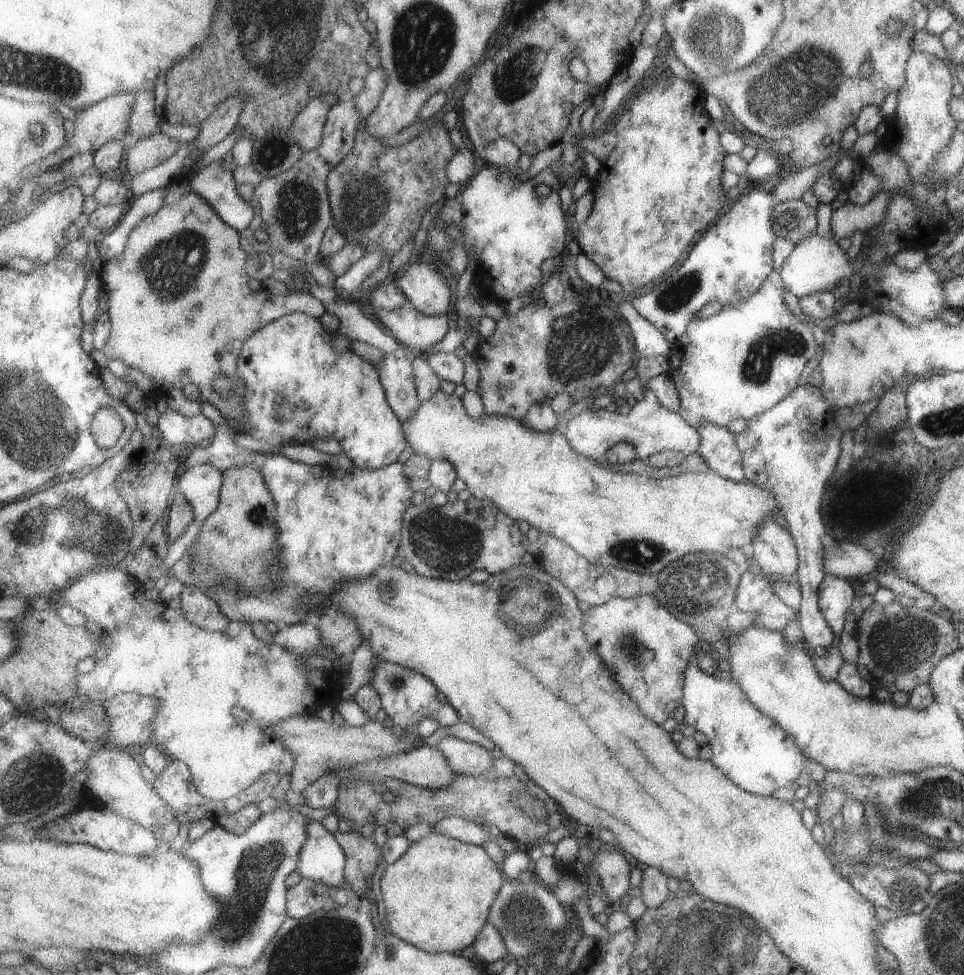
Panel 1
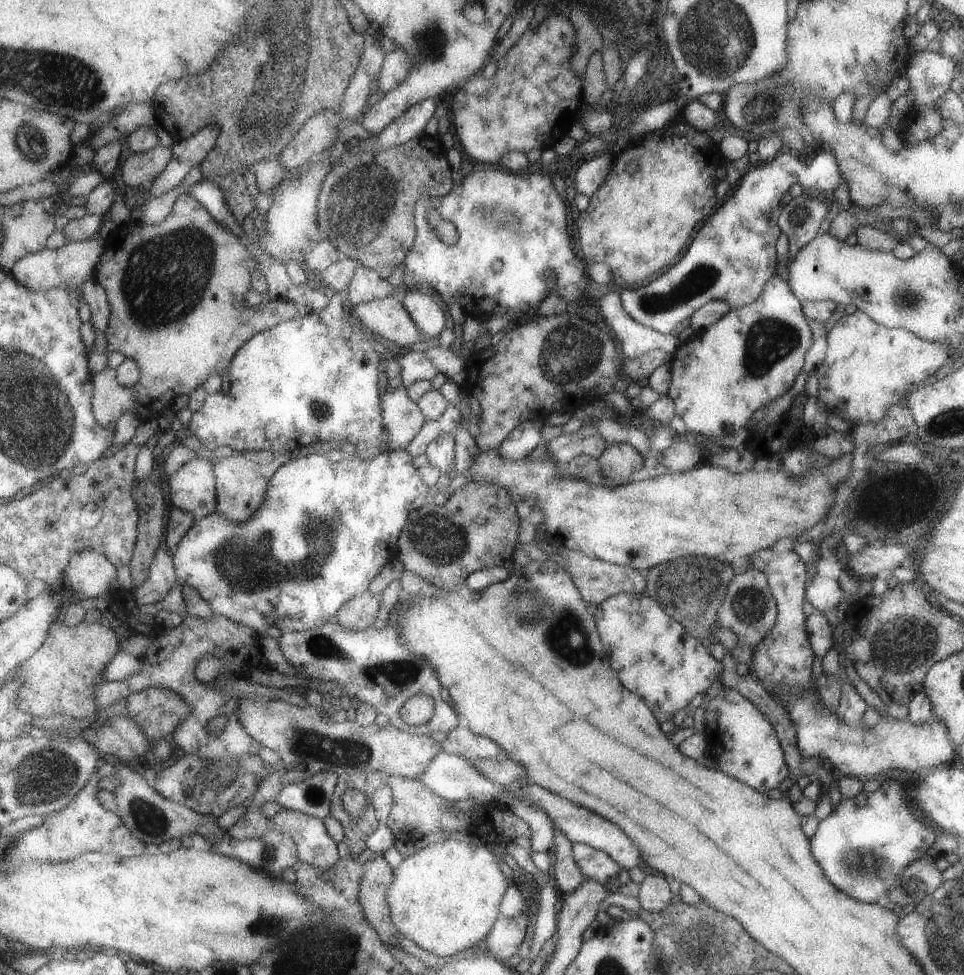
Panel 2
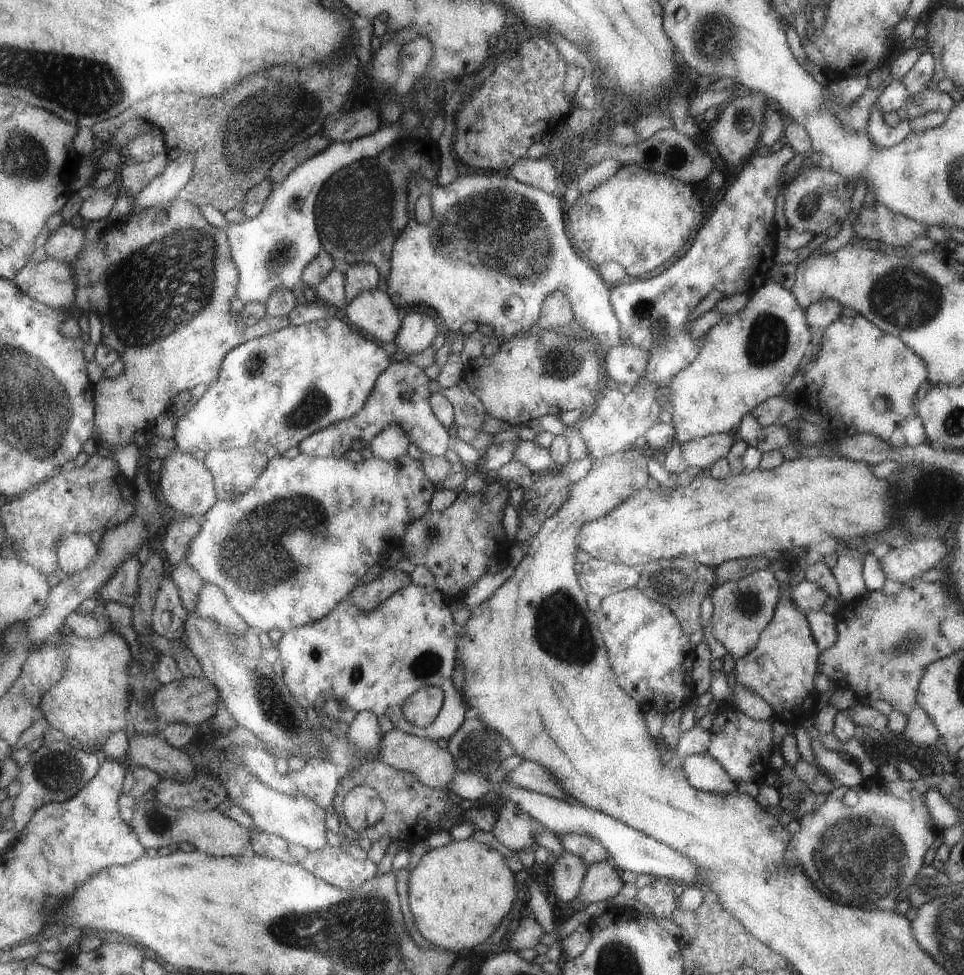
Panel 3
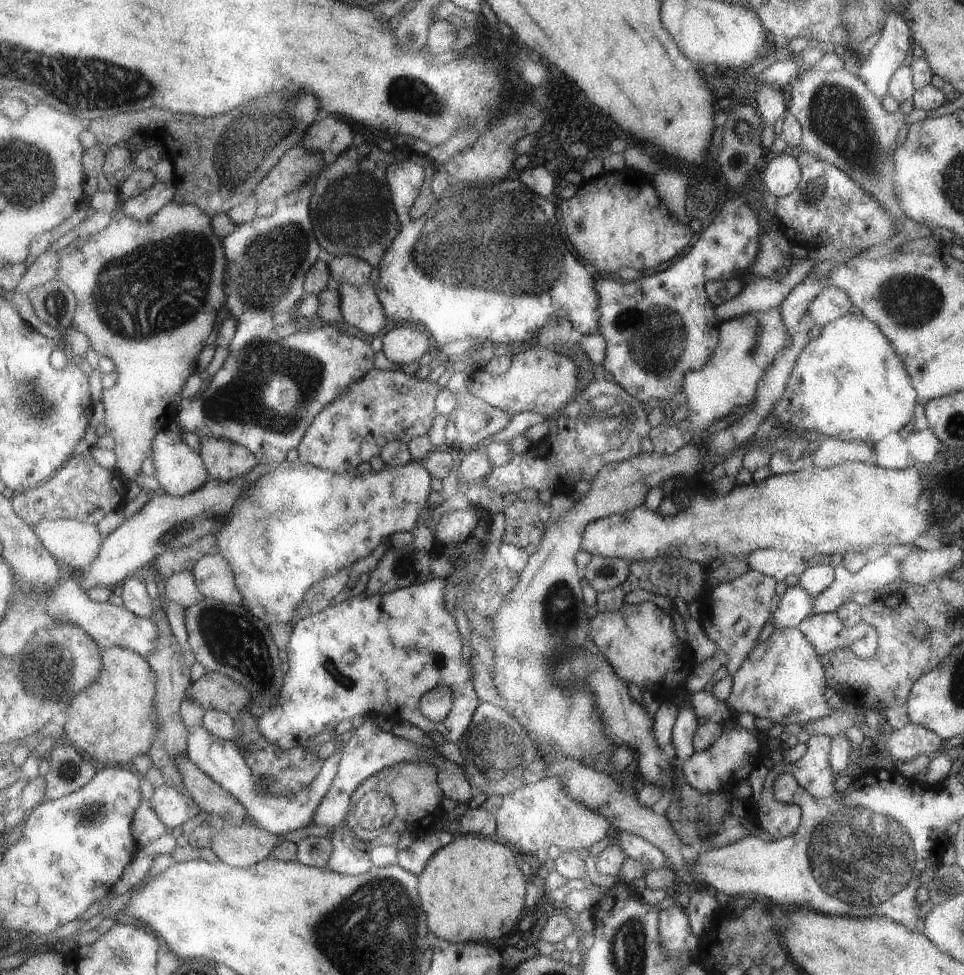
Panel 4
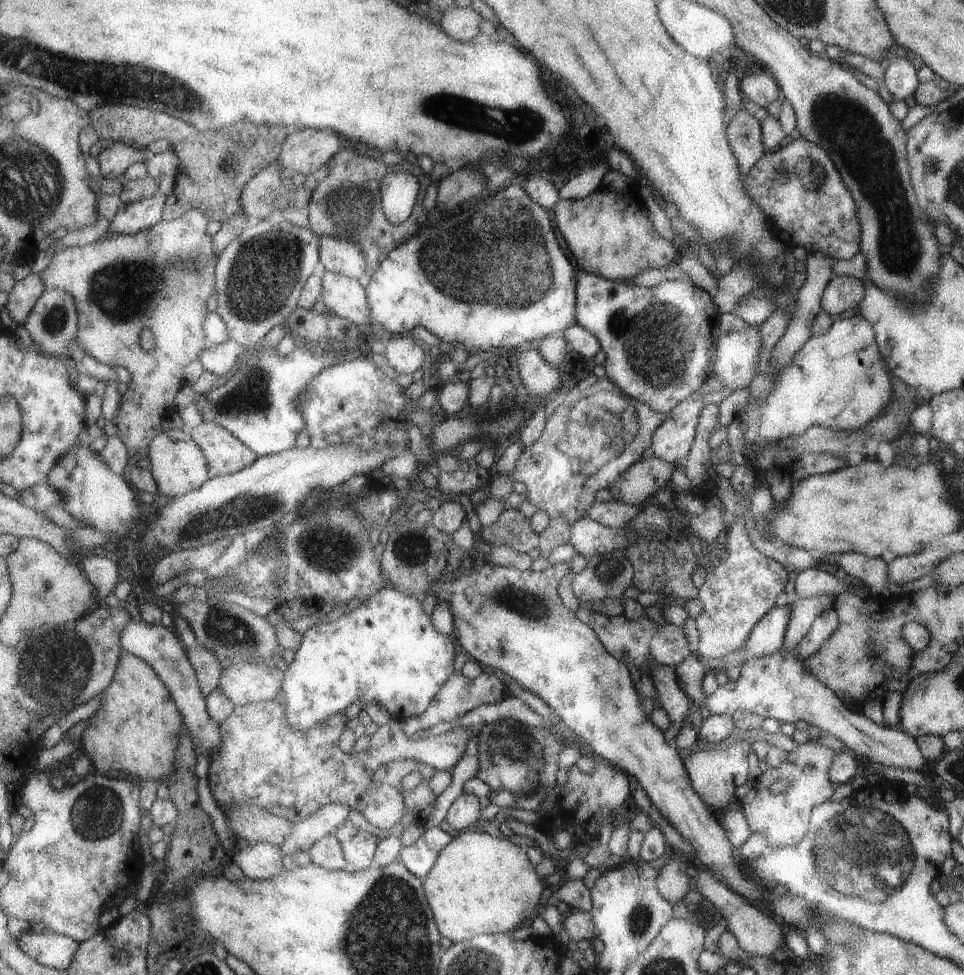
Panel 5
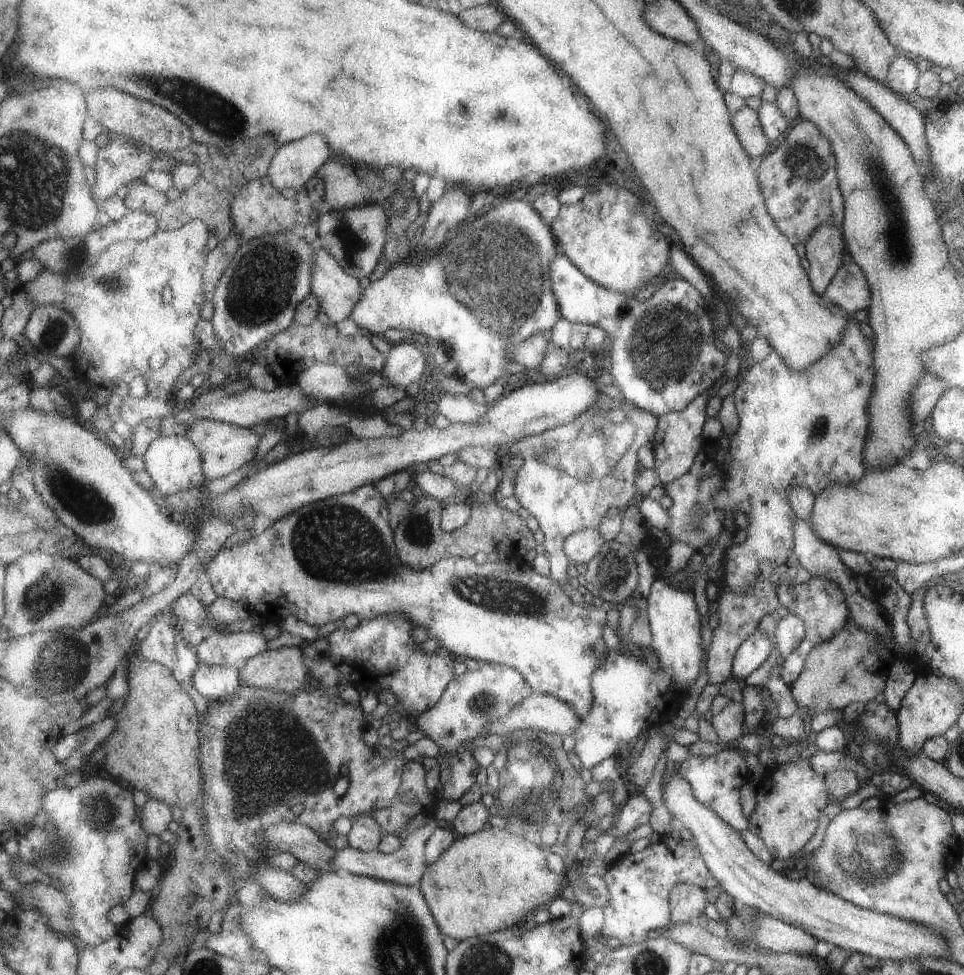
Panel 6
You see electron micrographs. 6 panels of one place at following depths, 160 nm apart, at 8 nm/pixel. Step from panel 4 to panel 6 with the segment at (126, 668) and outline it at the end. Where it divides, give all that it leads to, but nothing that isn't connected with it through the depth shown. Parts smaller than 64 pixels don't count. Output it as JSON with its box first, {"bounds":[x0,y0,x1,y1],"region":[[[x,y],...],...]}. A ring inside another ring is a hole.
{"bounds":[100,653,204,809],"region":[[[141,653],[130,654],[126,658],[125,665],[127,666],[128,679],[130,680],[130,691],[125,697],[125,703],[122,709],[117,713],[116,719],[118,722],[117,730],[112,731],[112,733],[106,738],[102,743],[101,748],[106,750],[108,754],[106,760],[100,765],[103,772],[108,774],[111,778],[121,781],[123,784],[131,787],[133,790],[143,790],[147,791],[151,799],[161,799],[165,801],[168,805],[176,805],[181,809],[185,808],[187,804],[195,799],[201,799],[204,790],[204,776],[202,773],[202,764],[200,763],[200,734],[199,734],[199,713],[197,708],[195,708],[195,702],[193,701],[193,695],[184,691],[179,681],[174,676],[174,671],[168,666],[161,664],[157,661],[152,661],[147,657],[141,656]]]}

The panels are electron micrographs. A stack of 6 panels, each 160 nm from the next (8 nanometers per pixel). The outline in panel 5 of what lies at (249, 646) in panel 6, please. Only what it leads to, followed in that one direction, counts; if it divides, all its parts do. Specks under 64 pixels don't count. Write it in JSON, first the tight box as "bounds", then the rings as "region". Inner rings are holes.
{"bounds":[189,646,223,696],"region":[[[199,646],[189,654],[190,661],[195,667],[199,686],[203,694],[207,696],[218,688],[223,674],[223,666],[215,653],[210,653],[206,648]]]}

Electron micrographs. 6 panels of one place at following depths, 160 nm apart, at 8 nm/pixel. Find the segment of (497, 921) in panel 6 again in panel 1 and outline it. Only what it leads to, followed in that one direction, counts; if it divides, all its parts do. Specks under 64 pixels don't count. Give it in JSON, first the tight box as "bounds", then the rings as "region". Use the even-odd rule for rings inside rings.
{"bounds":[380,830,505,953],"region":[[[433,830],[413,843],[397,862],[385,867],[380,891],[393,934],[430,953],[460,953],[476,942],[480,932],[490,922],[493,903],[505,881],[503,871],[482,845],[466,843]]]}

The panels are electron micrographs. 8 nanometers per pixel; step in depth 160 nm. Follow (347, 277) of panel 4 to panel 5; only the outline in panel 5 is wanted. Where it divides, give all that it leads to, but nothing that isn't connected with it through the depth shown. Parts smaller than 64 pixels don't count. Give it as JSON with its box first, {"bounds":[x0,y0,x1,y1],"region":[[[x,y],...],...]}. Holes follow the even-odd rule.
{"bounds":[319,235,367,279],"region":[[[321,235],[319,238],[322,269],[354,279],[366,274],[367,255],[359,243],[337,235]]]}

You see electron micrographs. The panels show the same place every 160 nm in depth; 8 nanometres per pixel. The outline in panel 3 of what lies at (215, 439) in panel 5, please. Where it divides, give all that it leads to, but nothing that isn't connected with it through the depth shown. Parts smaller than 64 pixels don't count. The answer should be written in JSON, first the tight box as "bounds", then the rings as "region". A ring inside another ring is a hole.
{"bounds":[204,447,270,501],"region":[[[238,447],[209,451],[204,461],[214,476],[217,498],[223,501],[251,488],[263,474],[270,458],[256,448]]]}

